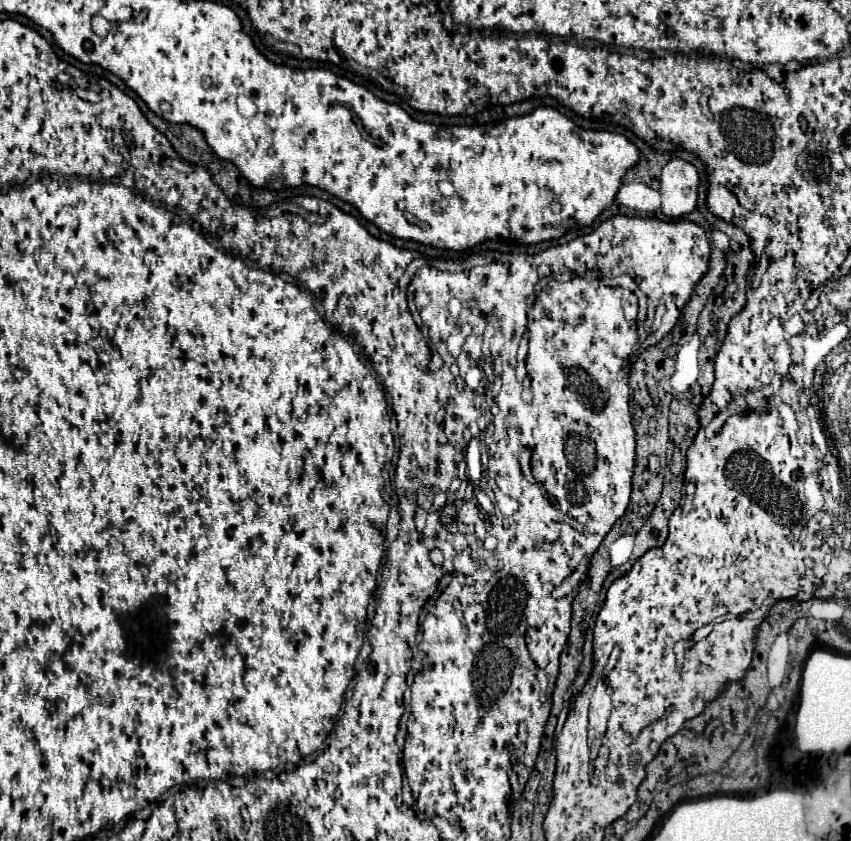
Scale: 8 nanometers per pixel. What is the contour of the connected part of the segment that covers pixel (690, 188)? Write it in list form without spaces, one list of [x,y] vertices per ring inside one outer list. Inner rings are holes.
[[[673,158],[665,164],[659,180],[661,180],[659,192],[661,192],[663,214],[671,218],[679,218],[695,208],[701,174],[693,164],[681,158]]]

